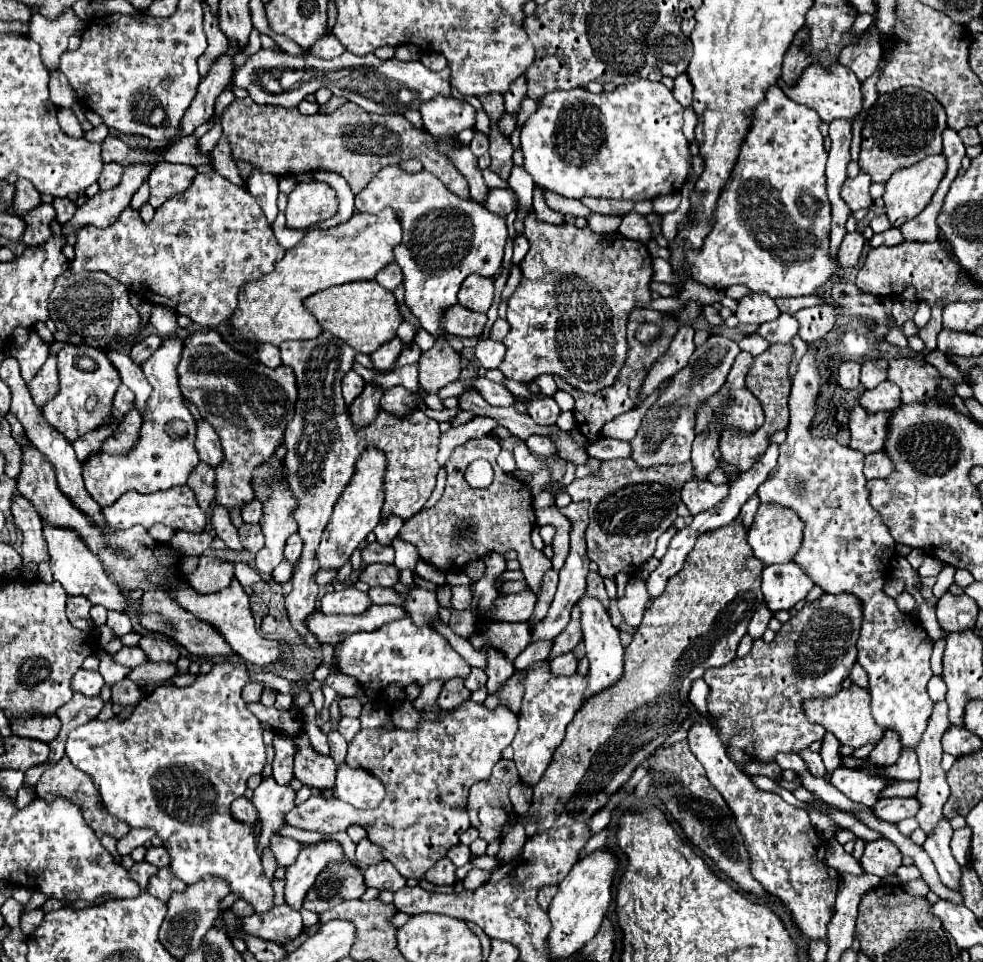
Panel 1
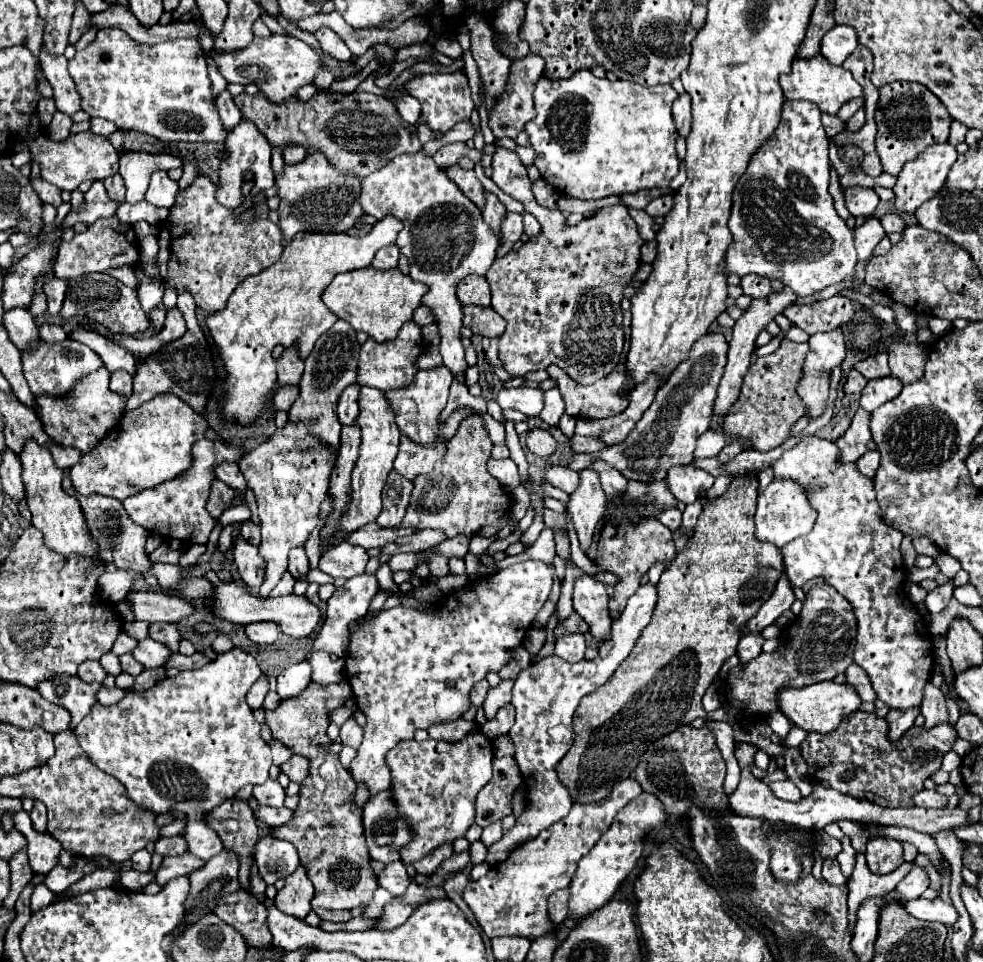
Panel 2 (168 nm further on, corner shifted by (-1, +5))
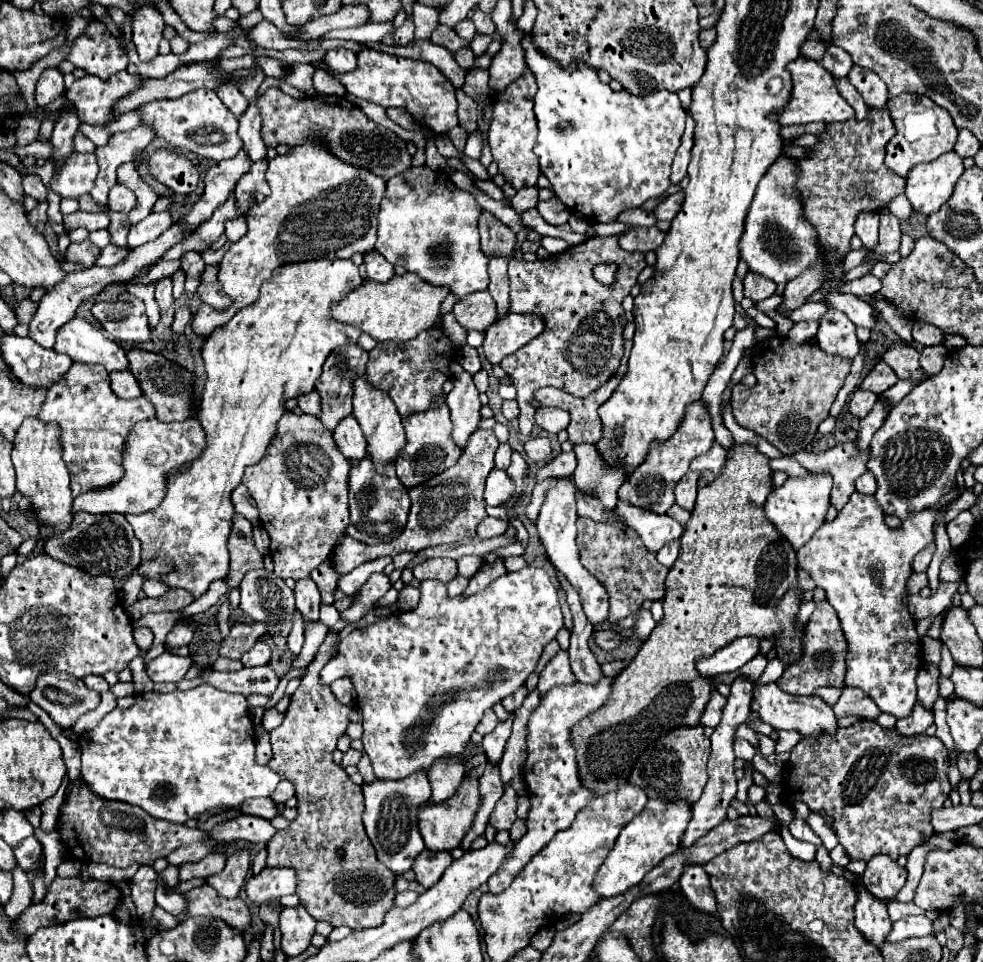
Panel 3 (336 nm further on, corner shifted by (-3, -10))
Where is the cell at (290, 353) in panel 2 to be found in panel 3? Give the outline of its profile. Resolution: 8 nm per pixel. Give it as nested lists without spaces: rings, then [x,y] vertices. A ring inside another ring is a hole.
[[[312,391],[312,393],[308,393],[308,395],[300,395],[298,407],[302,409],[302,413],[320,415],[320,395],[318,395],[316,391]]]

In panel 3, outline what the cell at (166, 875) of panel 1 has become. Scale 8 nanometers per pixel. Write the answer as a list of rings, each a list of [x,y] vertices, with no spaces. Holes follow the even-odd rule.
[[[214,851],[196,863],[184,863],[180,867],[180,881],[188,881],[192,877],[210,877],[214,873],[220,873],[224,863],[226,863],[224,851]]]

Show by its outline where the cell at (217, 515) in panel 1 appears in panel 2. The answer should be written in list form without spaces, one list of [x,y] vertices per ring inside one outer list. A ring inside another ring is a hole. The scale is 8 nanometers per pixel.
[[[238,534],[232,544],[232,552],[234,552],[234,564],[242,580],[250,588],[258,588],[262,584],[262,566],[264,566],[262,558],[258,556],[258,548],[252,544],[246,544],[242,534]]]

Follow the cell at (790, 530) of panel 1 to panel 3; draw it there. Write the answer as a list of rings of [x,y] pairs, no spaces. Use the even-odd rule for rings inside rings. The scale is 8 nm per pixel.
[[[808,473],[806,477],[788,477],[782,487],[776,487],[764,505],[764,511],[768,519],[774,523],[774,527],[792,543],[792,547],[800,549],[816,529],[824,523],[826,511],[830,507],[830,489],[832,489],[832,477],[828,473]]]

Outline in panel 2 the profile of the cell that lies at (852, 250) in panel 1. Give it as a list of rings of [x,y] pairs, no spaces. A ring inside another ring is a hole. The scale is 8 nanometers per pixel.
[[[868,218],[862,226],[854,228],[854,242],[860,262],[868,262],[872,258],[872,252],[882,236],[884,236],[884,228],[878,226],[878,218]]]

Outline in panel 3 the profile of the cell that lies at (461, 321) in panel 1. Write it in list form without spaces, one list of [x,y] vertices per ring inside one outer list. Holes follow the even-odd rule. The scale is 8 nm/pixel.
[[[512,313],[508,319],[504,319],[504,323],[492,323],[486,329],[486,341],[482,345],[484,355],[490,363],[498,365],[506,355],[518,351],[542,331],[544,321],[540,315]]]

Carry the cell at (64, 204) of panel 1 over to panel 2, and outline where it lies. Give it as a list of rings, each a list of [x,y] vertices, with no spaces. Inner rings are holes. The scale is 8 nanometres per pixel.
[[[36,178],[36,180],[30,180],[36,194],[40,194],[40,200],[46,202],[46,204],[52,204],[54,208],[58,208],[62,204],[62,192],[58,188],[54,188],[54,184],[46,184],[42,178]]]

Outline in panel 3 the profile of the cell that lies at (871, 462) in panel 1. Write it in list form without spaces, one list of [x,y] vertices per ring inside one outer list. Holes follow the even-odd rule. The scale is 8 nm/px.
[[[866,471],[864,475],[860,475],[856,479],[856,491],[858,493],[868,493],[868,495],[876,493],[876,479],[874,479],[874,475],[870,471]]]

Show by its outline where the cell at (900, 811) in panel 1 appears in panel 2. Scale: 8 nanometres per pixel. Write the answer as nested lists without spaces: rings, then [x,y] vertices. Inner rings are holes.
[[[920,790],[918,794],[914,794],[914,806],[920,808],[944,808],[946,806],[946,796],[938,796],[938,792],[934,790]]]

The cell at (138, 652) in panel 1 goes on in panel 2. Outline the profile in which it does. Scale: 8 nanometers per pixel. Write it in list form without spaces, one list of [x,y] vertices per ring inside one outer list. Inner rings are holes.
[[[140,640],[138,646],[132,650],[132,656],[144,666],[144,668],[158,668],[164,664],[166,658],[170,658],[170,650],[164,644],[158,644],[156,640]]]

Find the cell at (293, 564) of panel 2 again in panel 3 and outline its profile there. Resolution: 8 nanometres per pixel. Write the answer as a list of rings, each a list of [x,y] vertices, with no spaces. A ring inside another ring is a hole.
[[[306,577],[296,581],[296,607],[302,613],[304,621],[320,621],[320,591],[316,587],[316,583]]]

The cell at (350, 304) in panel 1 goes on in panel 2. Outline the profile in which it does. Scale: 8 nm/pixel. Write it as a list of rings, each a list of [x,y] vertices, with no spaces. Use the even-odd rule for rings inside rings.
[[[372,266],[366,270],[352,270],[338,274],[322,294],[326,308],[340,320],[348,322],[356,332],[364,332],[376,342],[394,340],[400,326],[412,320],[418,300],[426,294],[426,286],[410,280],[398,268],[394,272],[378,272]]]

